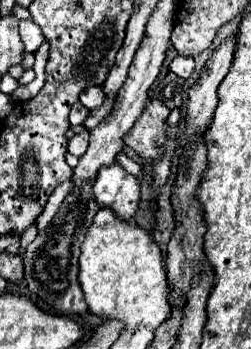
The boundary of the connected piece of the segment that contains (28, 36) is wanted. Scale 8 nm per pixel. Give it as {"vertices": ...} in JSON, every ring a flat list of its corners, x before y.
{"vertices":[[19,21,19,33,21,33,21,39,27,47,27,53,35,53,45,39,39,25,33,21]]}

